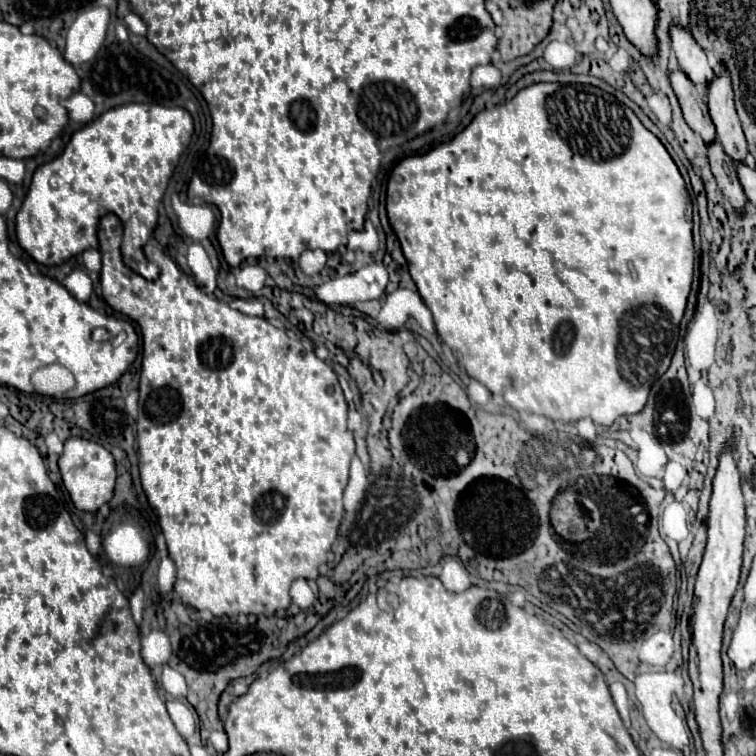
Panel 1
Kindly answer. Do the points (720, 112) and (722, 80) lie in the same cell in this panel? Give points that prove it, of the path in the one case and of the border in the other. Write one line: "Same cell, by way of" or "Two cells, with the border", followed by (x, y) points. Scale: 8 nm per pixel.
Same cell, by way of (722, 96)

